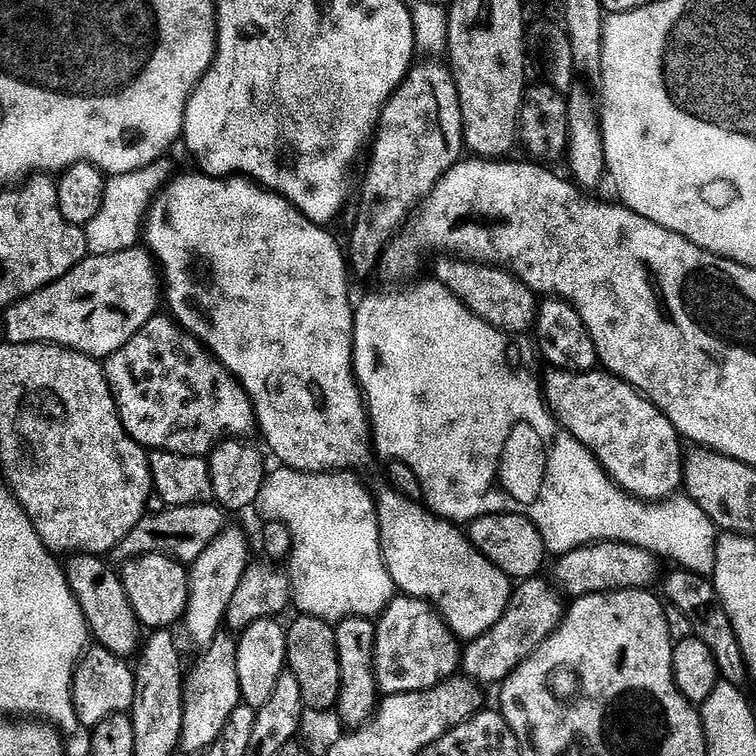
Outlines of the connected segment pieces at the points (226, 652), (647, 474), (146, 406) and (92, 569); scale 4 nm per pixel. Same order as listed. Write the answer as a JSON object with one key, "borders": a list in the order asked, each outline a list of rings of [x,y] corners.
{"borders":[[[[221,631],[220,635],[214,638],[214,642],[203,649],[204,652],[196,660],[196,665],[191,665],[186,676],[184,685],[184,717],[182,718],[180,730],[179,751],[196,752],[203,754],[209,746],[222,734],[230,714],[234,714],[236,708],[241,707],[240,687],[238,686],[238,662],[236,661],[237,637],[231,631]]],[[[548,370],[545,376],[542,376],[542,391],[544,393],[544,402],[548,405],[552,415],[563,428],[578,442],[582,442],[582,446],[586,446],[586,450],[590,450],[595,456],[598,463],[604,467],[609,478],[611,478],[619,488],[623,488],[632,496],[636,496],[639,500],[647,500],[649,502],[659,502],[667,500],[669,496],[679,493],[684,482],[684,457],[685,453],[680,452],[680,444],[682,445],[682,437],[677,432],[676,427],[670,422],[670,418],[666,414],[662,414],[658,410],[658,406],[654,406],[647,398],[640,393],[637,388],[631,388],[625,380],[618,379],[607,370],[593,370],[590,372],[578,372],[575,370]]],[[[171,315],[152,316],[103,365],[122,426],[145,450],[207,457],[220,441],[248,438],[257,431],[248,392],[208,351],[199,335],[180,327]]],[[[72,554],[67,560],[68,584],[86,618],[95,643],[118,657],[131,658],[132,655],[135,657],[142,644],[142,635],[140,636],[142,625],[130,606],[130,598],[126,598],[126,590],[117,569],[107,559],[99,556]]]]}

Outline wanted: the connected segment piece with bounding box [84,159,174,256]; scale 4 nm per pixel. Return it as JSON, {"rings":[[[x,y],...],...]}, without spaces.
{"rings":[[[167,159],[158,160],[156,163],[134,170],[130,174],[113,176],[106,186],[106,198],[102,198],[102,210],[84,228],[86,242],[91,255],[118,254],[127,248],[137,247],[142,229],[146,224],[146,217],[152,210],[157,196],[164,191],[166,185],[173,179],[174,171],[168,165]]]}

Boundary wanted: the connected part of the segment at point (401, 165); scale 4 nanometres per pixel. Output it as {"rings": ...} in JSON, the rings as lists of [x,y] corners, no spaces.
{"rings":[[[444,62],[419,64],[409,71],[388,100],[374,133],[376,146],[372,150],[372,166],[364,192],[377,196],[380,202],[395,201],[395,196],[426,196],[453,166],[460,163],[465,151],[464,129],[457,105],[453,103],[456,83],[451,67]]]}

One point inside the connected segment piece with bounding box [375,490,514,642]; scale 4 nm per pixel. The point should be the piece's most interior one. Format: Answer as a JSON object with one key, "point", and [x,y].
{"point":[426,555]}

